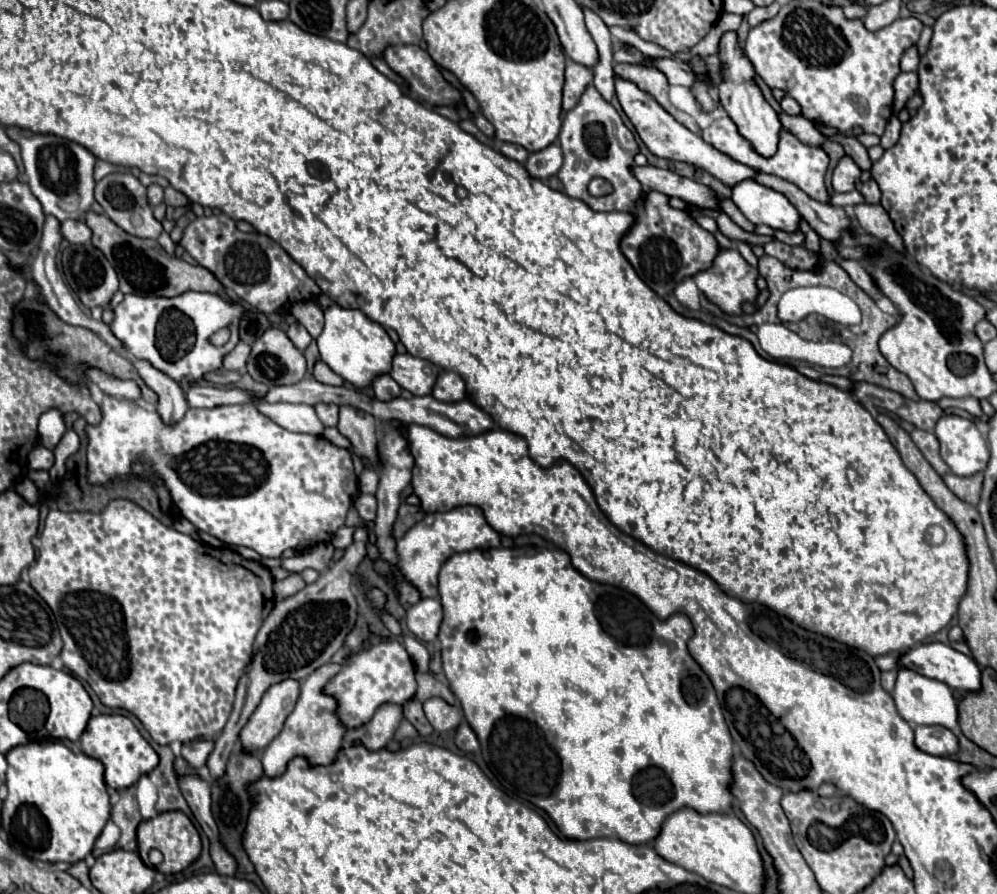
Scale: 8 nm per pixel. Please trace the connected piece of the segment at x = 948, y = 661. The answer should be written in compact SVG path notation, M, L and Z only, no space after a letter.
M941 642L919 644L903 652L897 666L945 682L953 690L975 692L981 686L981 670L975 660Z

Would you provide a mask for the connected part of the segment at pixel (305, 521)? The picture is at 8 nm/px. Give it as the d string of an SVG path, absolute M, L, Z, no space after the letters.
M105 396L103 420L97 426L87 426L87 436L89 482L107 484L115 476L133 478L131 464L135 460L149 462L161 474L183 518L223 542L249 546L261 556L279 558L287 548L303 550L329 540L345 522L351 500L358 493L358 478L355 478L351 452L347 448L339 448L323 436L289 432L263 416L251 402L211 410L189 408L183 420L167 426L159 414L145 404Z

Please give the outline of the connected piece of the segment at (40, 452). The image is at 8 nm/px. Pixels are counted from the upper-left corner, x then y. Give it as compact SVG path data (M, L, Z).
M35 446L29 454L29 466L39 466L39 468L47 468L53 464L53 452L43 448L43 446Z

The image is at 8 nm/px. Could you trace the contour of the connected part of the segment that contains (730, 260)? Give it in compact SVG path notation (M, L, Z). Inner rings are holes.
M721 250L717 254L713 266L709 270L705 270L705 272L695 274L693 280L699 286L699 290L709 300L713 300L723 312L727 312L727 314L741 314L741 304L745 300L753 302L757 298L757 286L755 286L757 276L759 276L757 268L753 268L751 264L747 264L737 250Z

